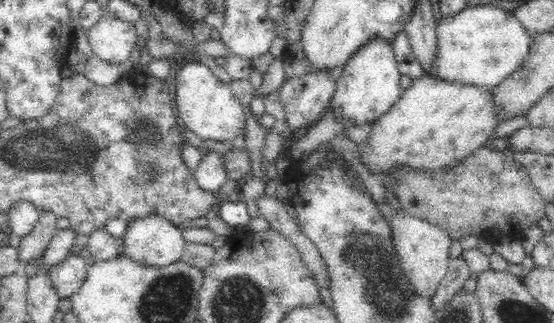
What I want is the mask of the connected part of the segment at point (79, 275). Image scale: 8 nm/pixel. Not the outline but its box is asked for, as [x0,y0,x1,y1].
[49,254,87,300]

